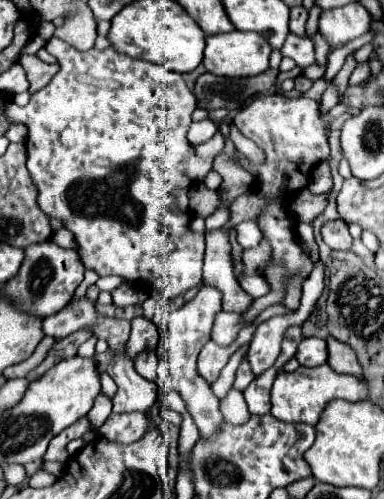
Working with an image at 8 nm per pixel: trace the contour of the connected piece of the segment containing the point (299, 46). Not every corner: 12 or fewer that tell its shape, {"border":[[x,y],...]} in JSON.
{"border":[[288,35],[282,55],[300,69],[316,63],[312,41]]}

